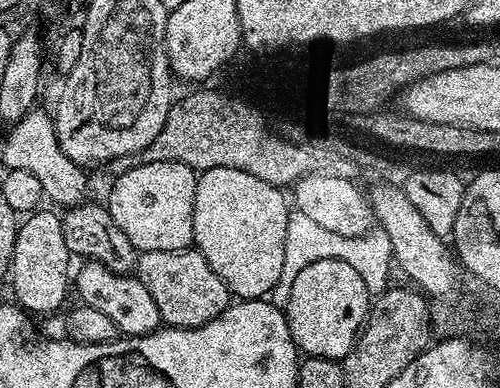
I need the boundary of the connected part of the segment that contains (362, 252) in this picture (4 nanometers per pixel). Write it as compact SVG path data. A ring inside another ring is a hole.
M292 210L288 213L286 222L286 251L282 257L282 278L274 282L270 293L270 303L281 310L287 309L290 298L290 286L294 286L294 278L310 262L318 262L322 258L338 258L342 262L350 262L358 274L366 282L369 293L379 294L389 287L388 267L393 267L392 247L390 238L386 238L379 230L369 231L363 236L343 236L326 230L326 226L318 226L308 215L302 214L299 210Z

